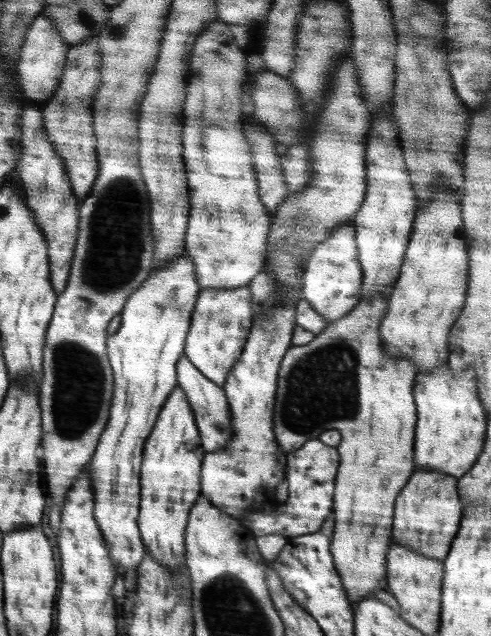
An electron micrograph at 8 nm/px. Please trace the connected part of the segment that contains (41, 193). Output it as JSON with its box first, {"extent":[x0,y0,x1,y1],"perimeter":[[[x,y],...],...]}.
{"extent":[16,104,83,294],"perimeter":[[[27,104],[25,106],[22,140],[24,153],[16,169],[19,169],[21,181],[28,193],[30,208],[47,234],[52,257],[52,282],[57,292],[62,294],[72,279],[83,211],[81,198],[77,196],[72,177],[69,176],[68,165],[65,164],[65,158],[57,152],[56,145],[51,140],[49,128],[45,125],[45,117],[43,105]]]}

